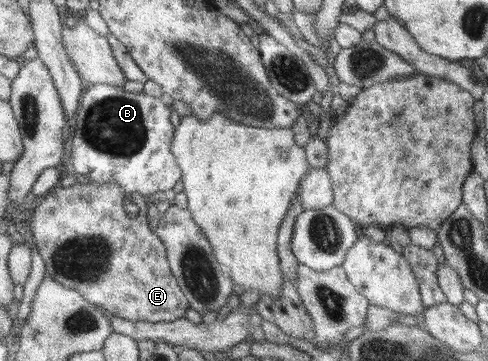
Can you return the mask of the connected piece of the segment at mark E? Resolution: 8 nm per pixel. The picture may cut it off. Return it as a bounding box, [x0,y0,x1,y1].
[30,181,189,321]

